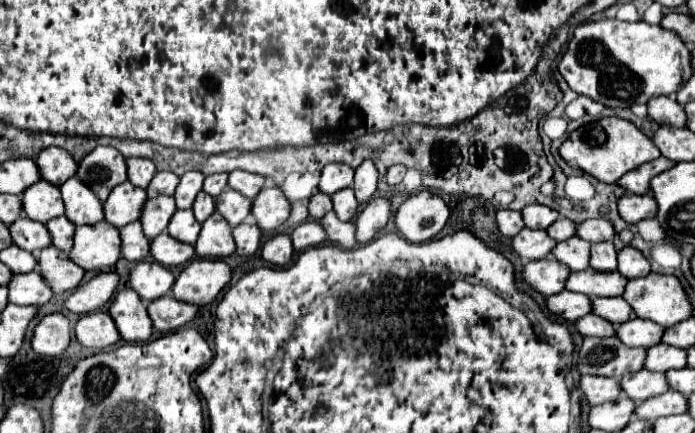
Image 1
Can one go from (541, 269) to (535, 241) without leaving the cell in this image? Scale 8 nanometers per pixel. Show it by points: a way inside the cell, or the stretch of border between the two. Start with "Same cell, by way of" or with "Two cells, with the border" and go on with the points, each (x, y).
Two cells, with the border (524, 263), (529, 261), (543, 260), (544, 258), (550, 256)

